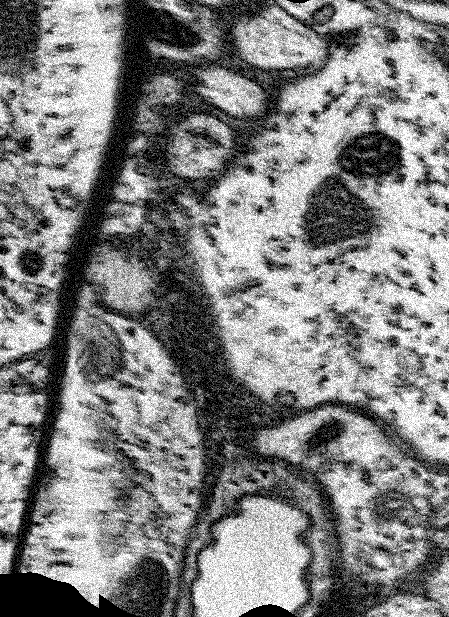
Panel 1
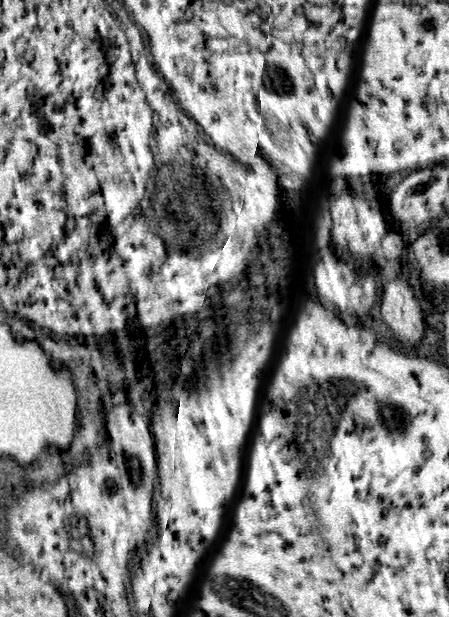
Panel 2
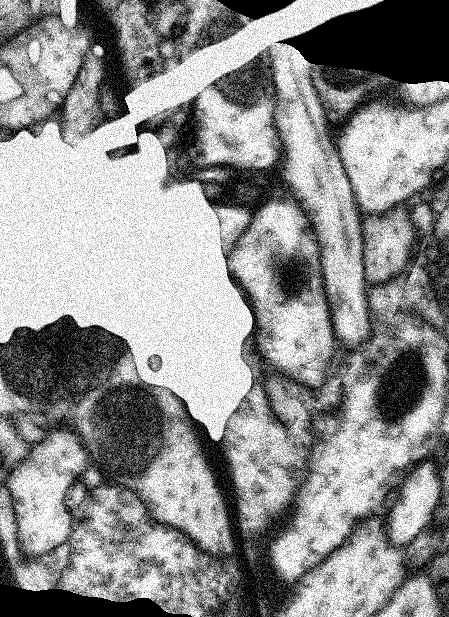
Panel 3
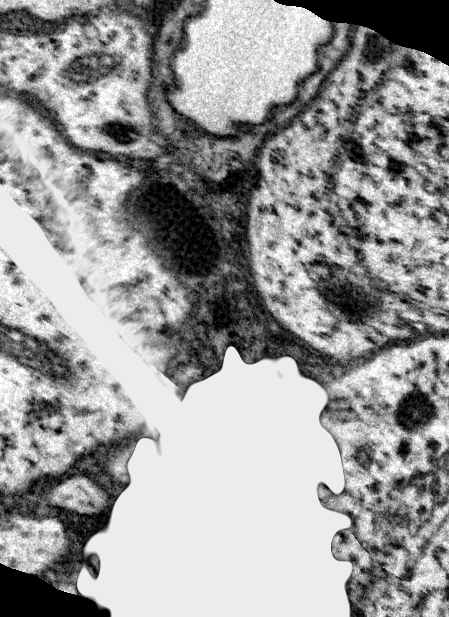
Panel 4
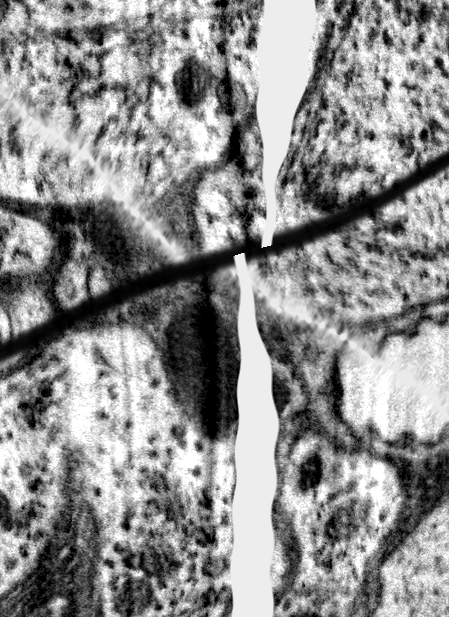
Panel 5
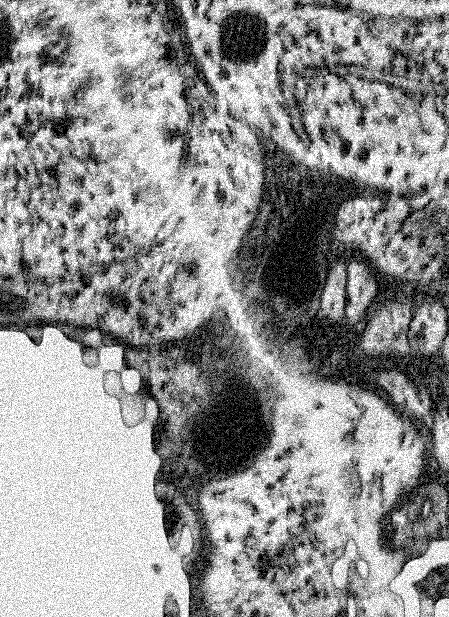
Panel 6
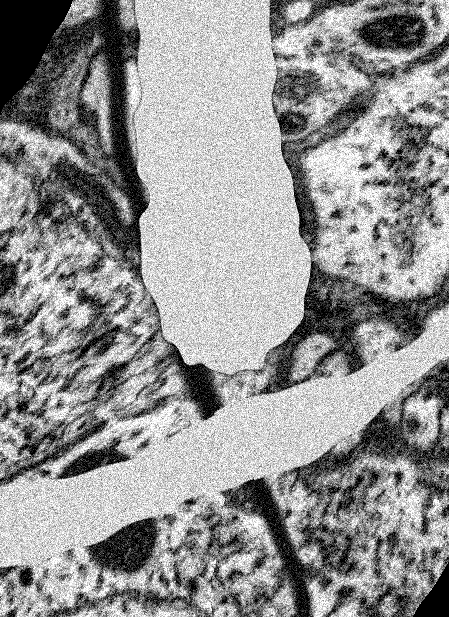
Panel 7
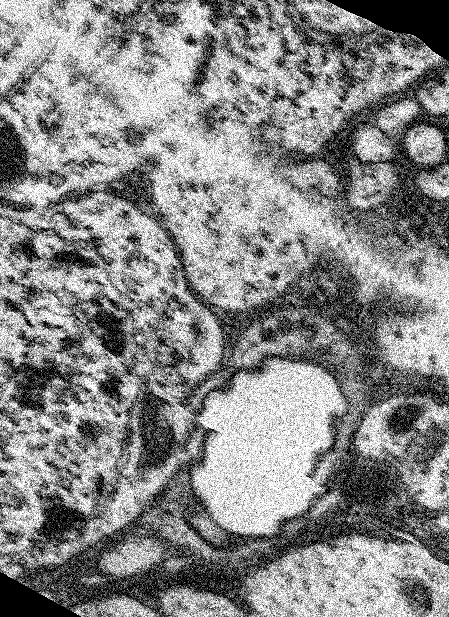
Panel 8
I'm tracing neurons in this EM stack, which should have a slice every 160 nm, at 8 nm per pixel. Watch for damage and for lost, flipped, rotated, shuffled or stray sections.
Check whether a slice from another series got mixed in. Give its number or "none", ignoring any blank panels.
3

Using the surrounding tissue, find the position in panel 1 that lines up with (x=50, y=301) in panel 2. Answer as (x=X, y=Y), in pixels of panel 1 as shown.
(x=179, y=476)

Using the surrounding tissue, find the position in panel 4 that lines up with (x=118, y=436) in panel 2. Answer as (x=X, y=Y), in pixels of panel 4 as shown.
(x=175, y=126)

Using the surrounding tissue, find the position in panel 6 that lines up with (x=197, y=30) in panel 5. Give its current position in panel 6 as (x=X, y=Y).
(x=241, y=0)

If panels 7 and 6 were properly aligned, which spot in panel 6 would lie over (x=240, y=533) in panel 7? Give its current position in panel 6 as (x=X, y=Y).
(x=312, y=132)

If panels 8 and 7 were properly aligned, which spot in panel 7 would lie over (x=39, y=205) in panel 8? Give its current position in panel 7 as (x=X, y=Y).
(x=113, y=428)

